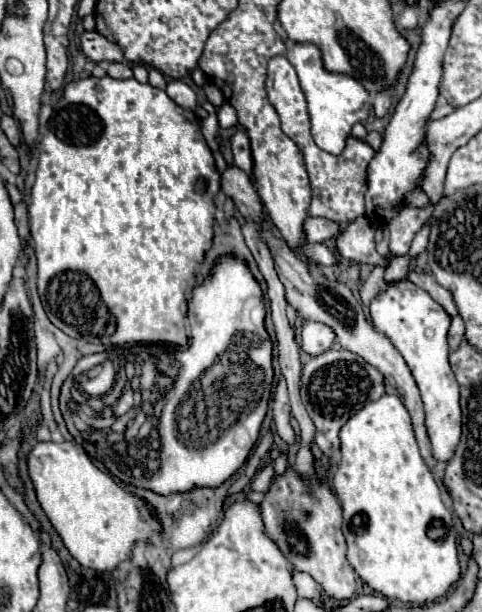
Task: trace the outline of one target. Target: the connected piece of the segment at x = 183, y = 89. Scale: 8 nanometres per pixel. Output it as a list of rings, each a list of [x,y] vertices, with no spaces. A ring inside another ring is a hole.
[[[171,80],[165,88],[165,92],[169,94],[169,98],[173,98],[181,108],[185,110],[195,110],[197,106],[197,96],[193,92],[193,88],[189,88],[189,84],[181,82],[181,80]]]

